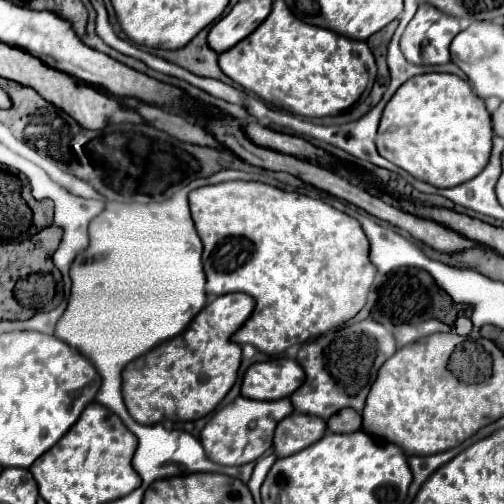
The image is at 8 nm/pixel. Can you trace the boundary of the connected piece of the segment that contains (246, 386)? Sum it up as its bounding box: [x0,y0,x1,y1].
[242,359,304,399]

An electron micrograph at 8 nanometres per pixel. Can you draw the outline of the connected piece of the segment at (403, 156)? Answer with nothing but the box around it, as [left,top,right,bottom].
[376,73,492,187]

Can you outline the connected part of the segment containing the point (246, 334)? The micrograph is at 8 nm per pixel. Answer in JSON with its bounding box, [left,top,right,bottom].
[190,181,376,355]

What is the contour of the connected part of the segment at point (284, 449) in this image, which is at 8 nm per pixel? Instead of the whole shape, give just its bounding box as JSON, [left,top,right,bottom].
[274,413,328,457]

